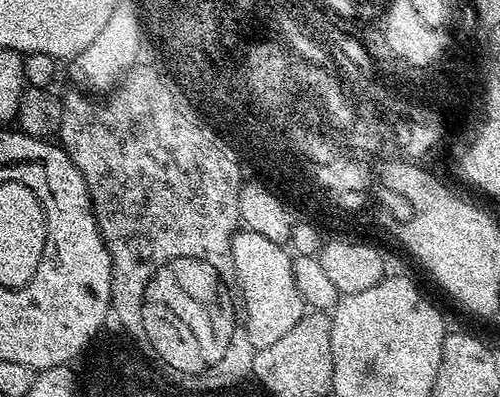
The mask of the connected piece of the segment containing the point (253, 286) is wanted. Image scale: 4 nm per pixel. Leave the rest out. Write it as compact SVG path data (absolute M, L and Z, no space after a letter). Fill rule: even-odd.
M242 229L233 236L231 269L237 273L237 282L241 285L241 298L249 317L245 334L253 348L262 350L267 348L267 344L275 344L275 340L280 340L295 328L295 324L299 324L307 305L296 288L293 258L285 246L267 240L267 236Z

